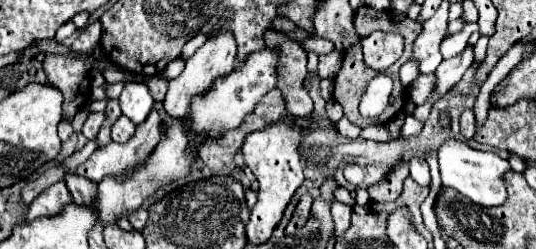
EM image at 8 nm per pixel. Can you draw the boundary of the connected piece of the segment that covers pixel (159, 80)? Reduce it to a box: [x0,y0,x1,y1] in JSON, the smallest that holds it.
[147,75,168,102]

